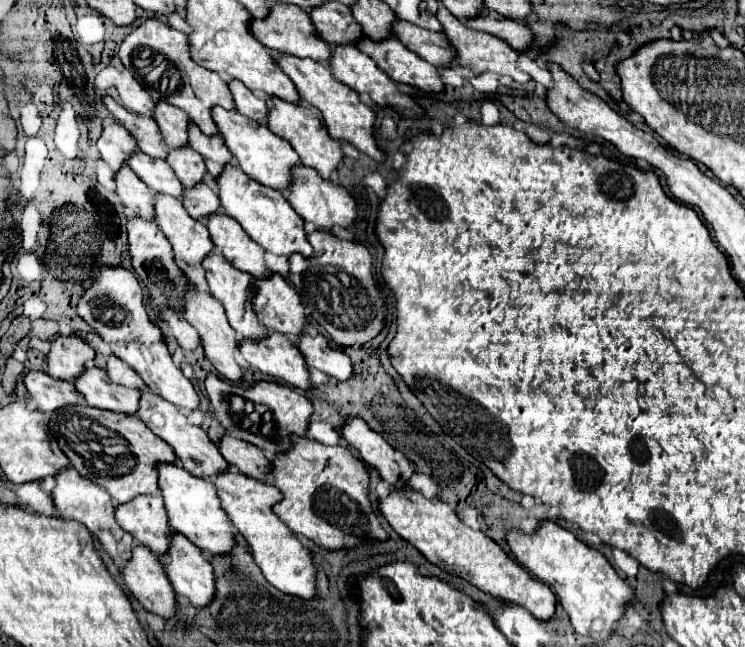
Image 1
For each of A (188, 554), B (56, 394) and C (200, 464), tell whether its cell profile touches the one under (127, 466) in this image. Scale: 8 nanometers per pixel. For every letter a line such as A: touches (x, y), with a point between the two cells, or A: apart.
A: apart
B: touches (67, 406)
C: touches (159, 436)

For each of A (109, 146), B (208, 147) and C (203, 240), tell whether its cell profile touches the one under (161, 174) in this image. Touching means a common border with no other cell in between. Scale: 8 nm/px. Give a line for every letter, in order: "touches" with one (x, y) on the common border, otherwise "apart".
A: touches (132, 157)
B: apart
C: touches (168, 194)

